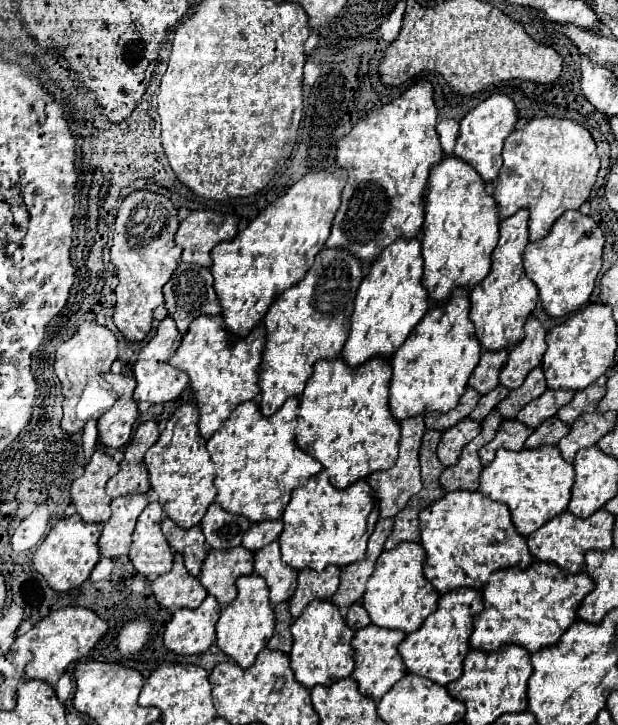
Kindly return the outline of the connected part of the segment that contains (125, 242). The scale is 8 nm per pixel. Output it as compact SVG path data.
M135 191L129 197L125 197L125 201L121 203L121 209L115 221L113 247L111 247L111 263L117 267L117 277L119 277L119 287L115 289L117 303L115 303L113 321L127 341L143 341L151 331L153 311L163 303L161 289L171 279L173 271L181 261L181 247L177 247L173 241L177 227L179 227L177 209L165 195L157 195L151 191Z

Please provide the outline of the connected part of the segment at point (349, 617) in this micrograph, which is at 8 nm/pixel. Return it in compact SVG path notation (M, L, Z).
M355 603L355 605L349 607L349 611L347 611L347 615L345 615L345 623L347 623L353 631L357 631L357 629L363 629L365 625L369 625L371 619L369 619L365 607L363 607L361 603Z

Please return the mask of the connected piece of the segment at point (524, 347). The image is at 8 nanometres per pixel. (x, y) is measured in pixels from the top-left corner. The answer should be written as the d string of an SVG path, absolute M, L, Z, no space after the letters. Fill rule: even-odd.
M529 317L525 323L525 339L509 351L509 361L501 371L501 385L507 389L521 387L529 371L541 365L545 349L545 329L537 319Z

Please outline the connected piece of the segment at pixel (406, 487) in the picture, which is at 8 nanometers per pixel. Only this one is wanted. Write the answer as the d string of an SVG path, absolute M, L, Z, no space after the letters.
M417 415L413 419L405 419L401 421L401 439L399 439L399 457L395 467L391 467L389 471L379 471L373 473L367 483L371 485L371 489L375 491L375 497L379 501L379 517L381 519L391 519L395 517L395 513L399 513L407 501L417 495L421 491L421 477L419 477L419 447L421 447L421 437L425 433L425 425L423 425L423 415Z

